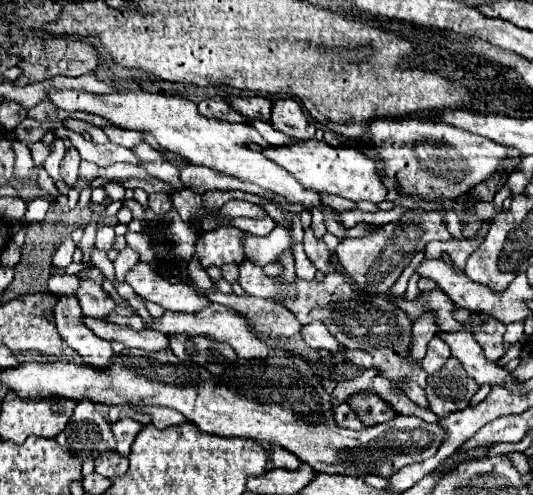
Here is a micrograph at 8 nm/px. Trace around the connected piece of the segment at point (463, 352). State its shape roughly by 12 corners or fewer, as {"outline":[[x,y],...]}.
{"outline":[[440,332],[454,358],[478,384],[502,384],[512,374],[486,362],[470,332]]}

